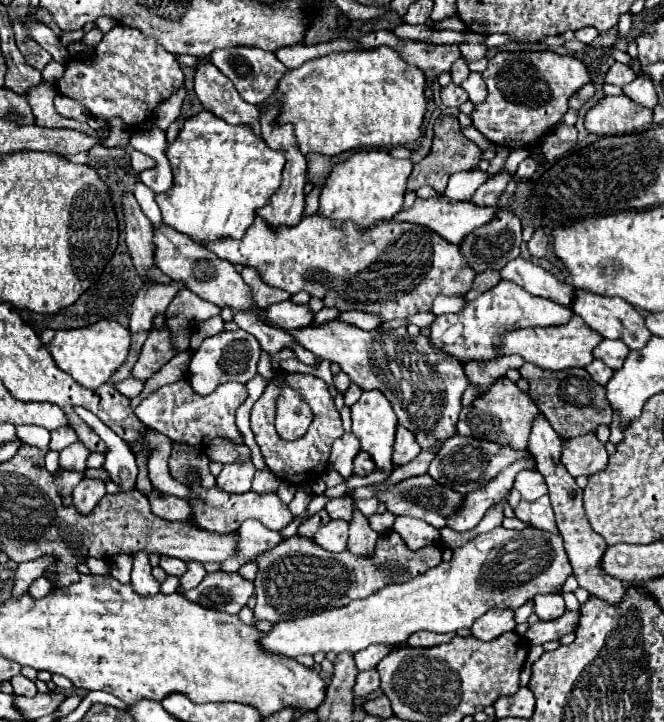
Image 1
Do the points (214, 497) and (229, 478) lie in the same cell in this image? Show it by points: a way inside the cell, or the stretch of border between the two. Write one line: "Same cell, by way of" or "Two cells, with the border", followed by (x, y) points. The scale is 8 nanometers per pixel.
Two cells, with the border (215, 484), (218, 487), (220, 487), (222, 491), (231, 494), (244, 494), (248, 493), (248, 491), (251, 490)

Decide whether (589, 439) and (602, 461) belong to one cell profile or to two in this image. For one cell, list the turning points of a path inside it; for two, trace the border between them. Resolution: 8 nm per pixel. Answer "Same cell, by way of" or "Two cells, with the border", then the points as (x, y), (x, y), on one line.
Same cell, by way of (595, 451)

